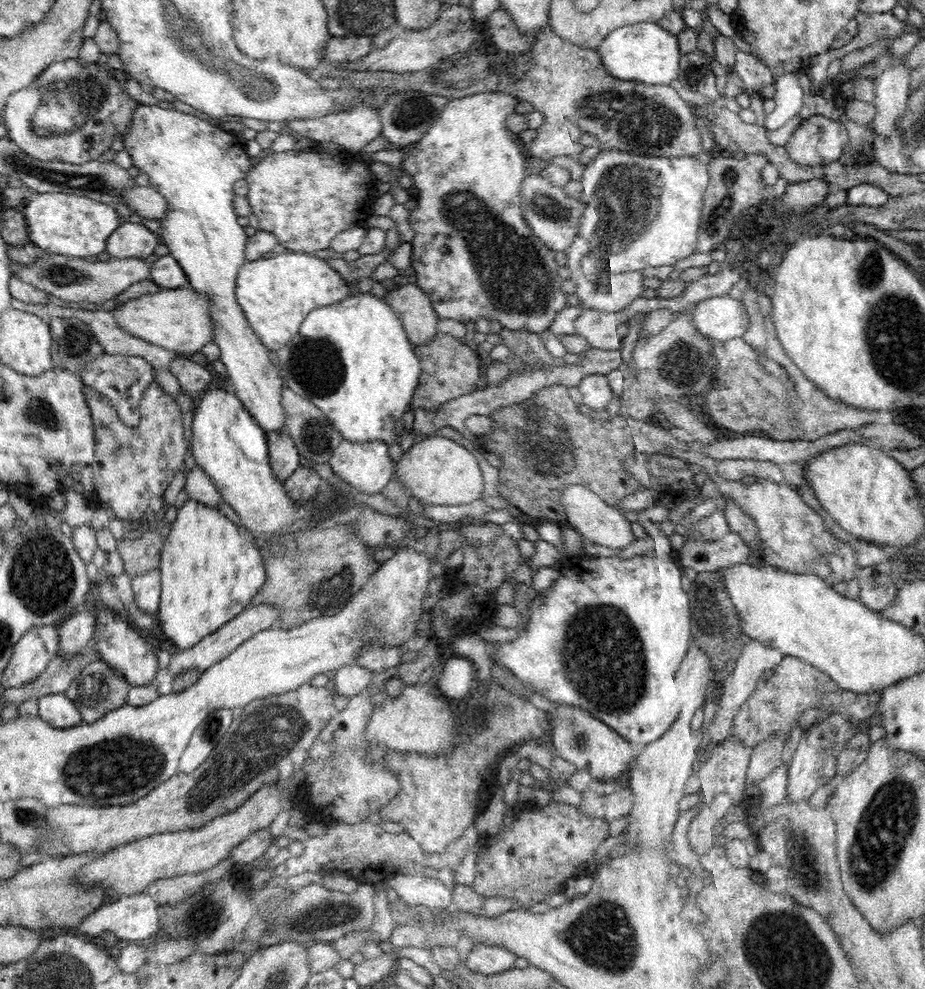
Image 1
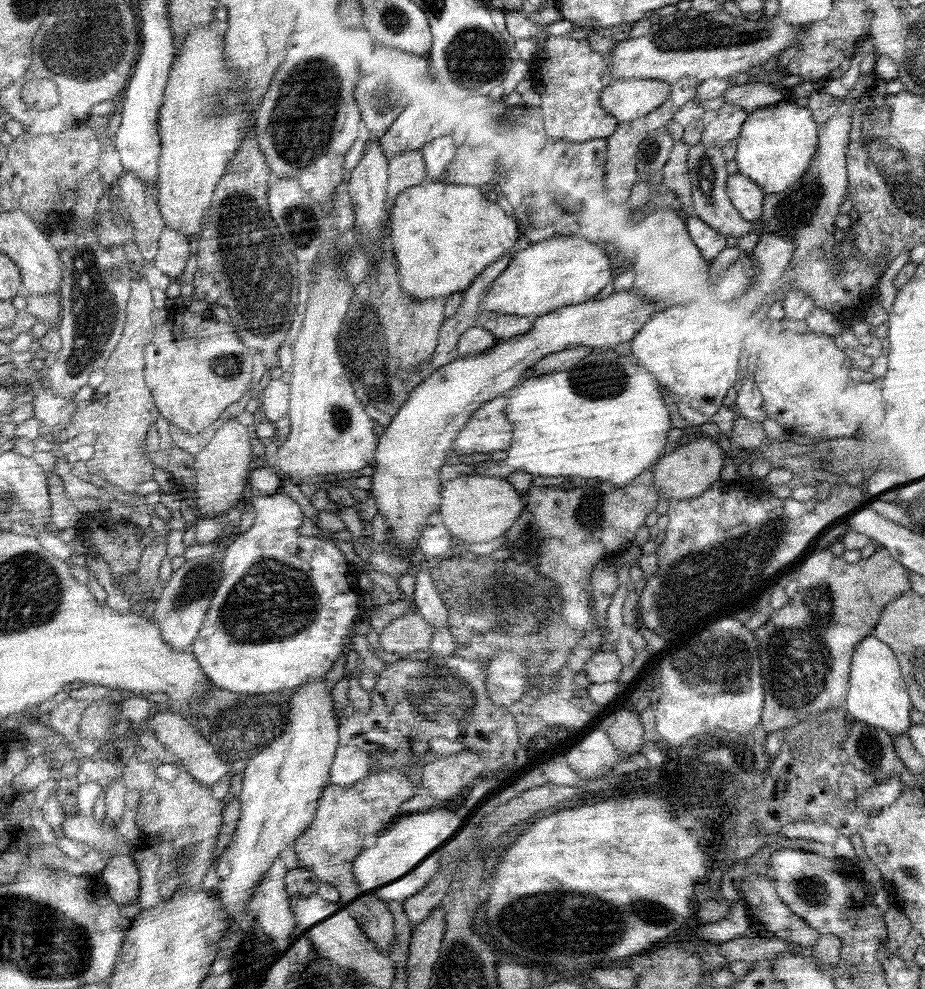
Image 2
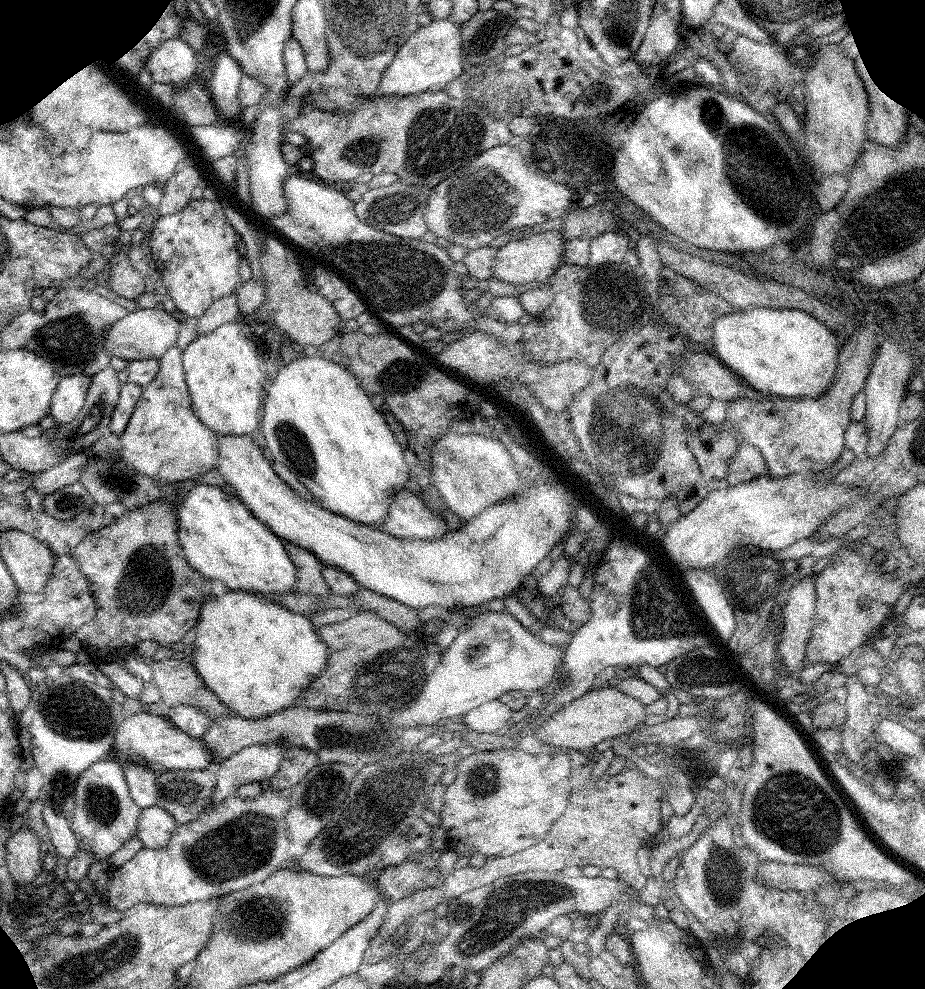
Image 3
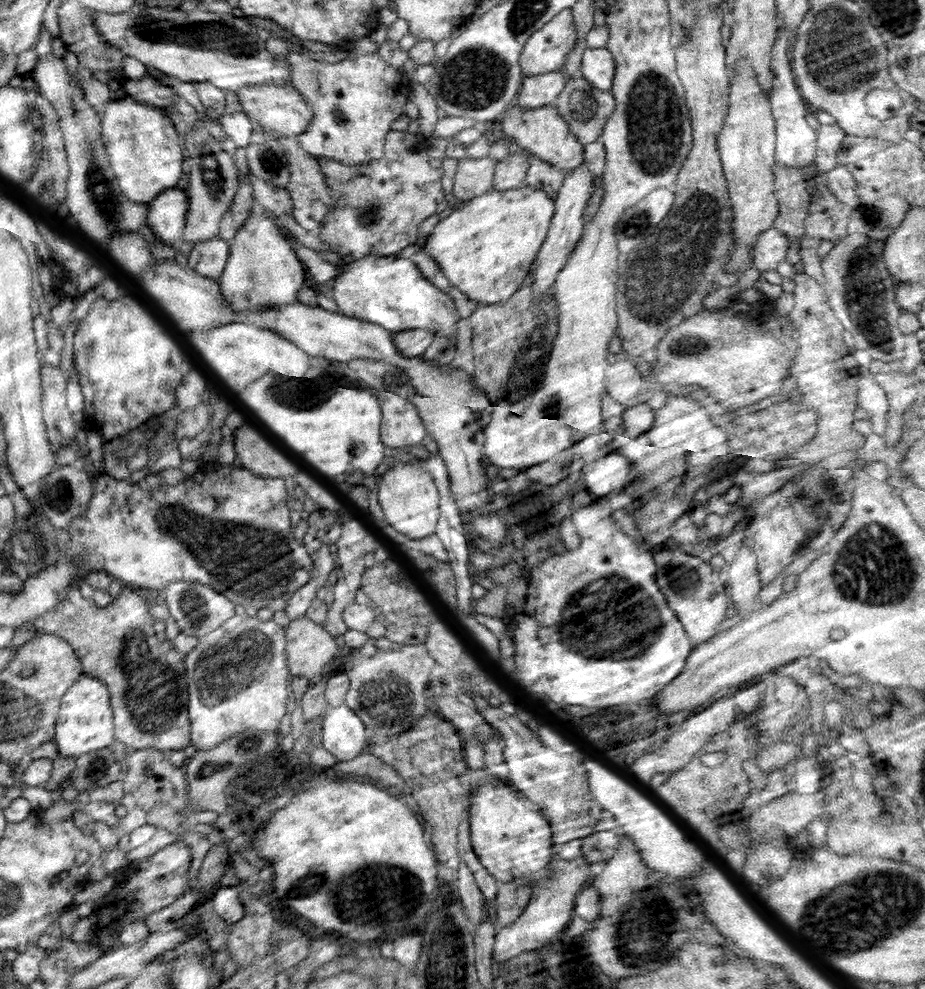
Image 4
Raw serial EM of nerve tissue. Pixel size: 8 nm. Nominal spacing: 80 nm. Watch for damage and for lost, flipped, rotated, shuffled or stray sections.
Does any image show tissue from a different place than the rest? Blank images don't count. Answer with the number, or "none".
none

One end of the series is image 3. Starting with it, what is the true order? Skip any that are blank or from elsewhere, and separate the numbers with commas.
3, 2, 4, 1

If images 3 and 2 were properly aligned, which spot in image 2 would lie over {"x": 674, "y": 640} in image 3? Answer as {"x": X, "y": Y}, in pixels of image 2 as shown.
{"x": 236, "y": 583}

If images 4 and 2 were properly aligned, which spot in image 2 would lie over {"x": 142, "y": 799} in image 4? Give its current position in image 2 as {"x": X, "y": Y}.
{"x": 820, "y": 789}

